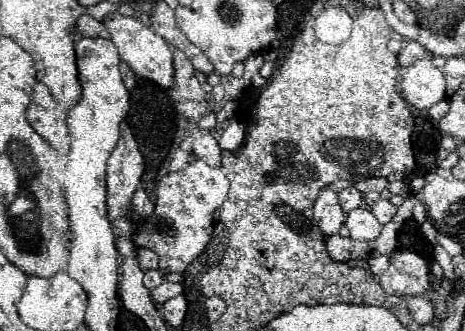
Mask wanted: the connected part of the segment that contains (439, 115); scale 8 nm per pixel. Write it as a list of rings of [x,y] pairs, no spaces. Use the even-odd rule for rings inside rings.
[[[443,99],[429,109],[428,116],[430,119],[440,120],[447,114],[448,110],[449,110],[448,100]]]

